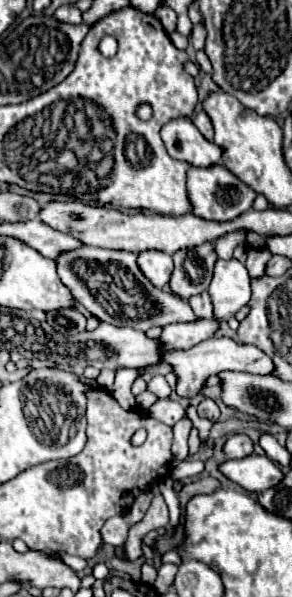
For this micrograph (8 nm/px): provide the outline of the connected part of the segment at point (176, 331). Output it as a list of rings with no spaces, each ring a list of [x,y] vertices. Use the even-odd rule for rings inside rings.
[[[198,318],[194,322],[174,322],[164,328],[160,338],[162,342],[166,342],[166,346],[182,346],[182,350],[186,350],[186,346],[194,346],[206,338],[212,338],[218,326],[220,322],[216,318],[212,320]]]

